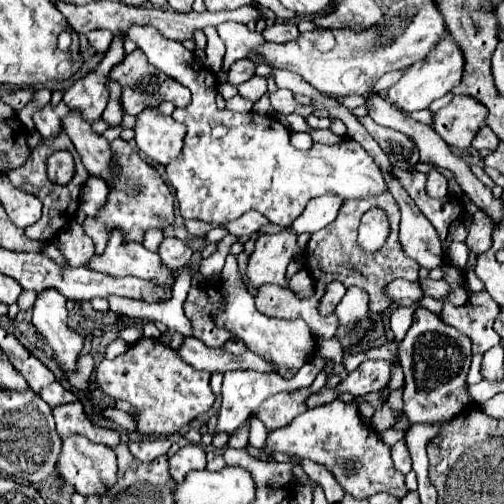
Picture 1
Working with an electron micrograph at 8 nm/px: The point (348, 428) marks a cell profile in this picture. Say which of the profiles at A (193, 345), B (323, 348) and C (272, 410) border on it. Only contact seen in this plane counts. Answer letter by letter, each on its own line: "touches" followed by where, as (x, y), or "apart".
A: apart
B: apart
C: touches (290, 422)

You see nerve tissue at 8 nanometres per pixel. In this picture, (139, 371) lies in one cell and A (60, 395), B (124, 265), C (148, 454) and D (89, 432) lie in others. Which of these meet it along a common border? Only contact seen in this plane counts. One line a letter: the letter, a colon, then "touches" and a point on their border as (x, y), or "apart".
A: apart
B: apart
C: touches (153, 436)
D: apart

